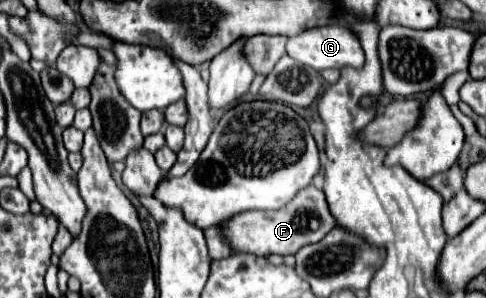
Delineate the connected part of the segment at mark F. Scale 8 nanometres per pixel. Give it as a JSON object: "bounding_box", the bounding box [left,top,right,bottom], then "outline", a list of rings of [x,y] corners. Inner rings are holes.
{"bounding_box":[224,185,336,255],"outline":[[[310,185],[308,189],[302,189],[284,209],[264,213],[264,211],[252,211],[252,213],[240,213],[236,221],[228,221],[224,229],[228,229],[228,241],[232,241],[232,249],[252,255],[288,255],[296,253],[300,247],[316,243],[324,239],[332,229],[336,227],[336,219],[328,211],[326,197],[320,189]],[[312,219],[316,219],[316,225],[312,225]]]}

